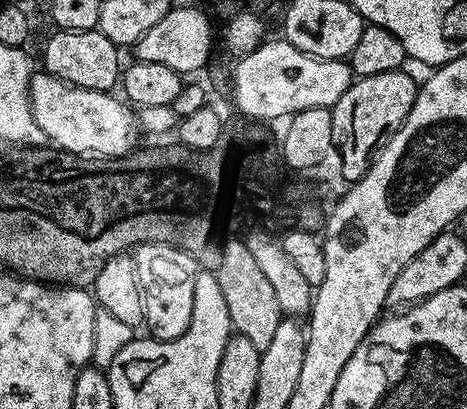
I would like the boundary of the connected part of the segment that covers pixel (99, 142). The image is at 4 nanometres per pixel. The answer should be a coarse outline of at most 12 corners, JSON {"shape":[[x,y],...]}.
{"shape":[[32,72],[33,119],[64,153],[123,157],[136,110]]}

